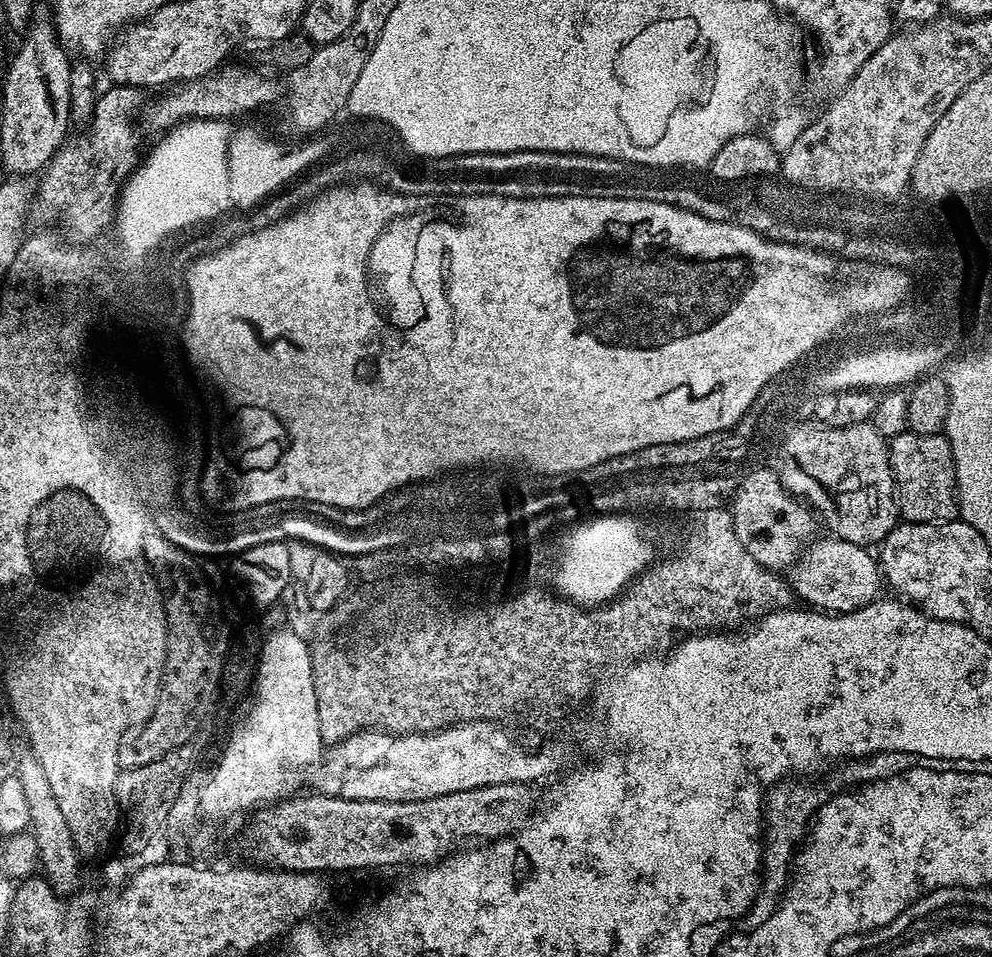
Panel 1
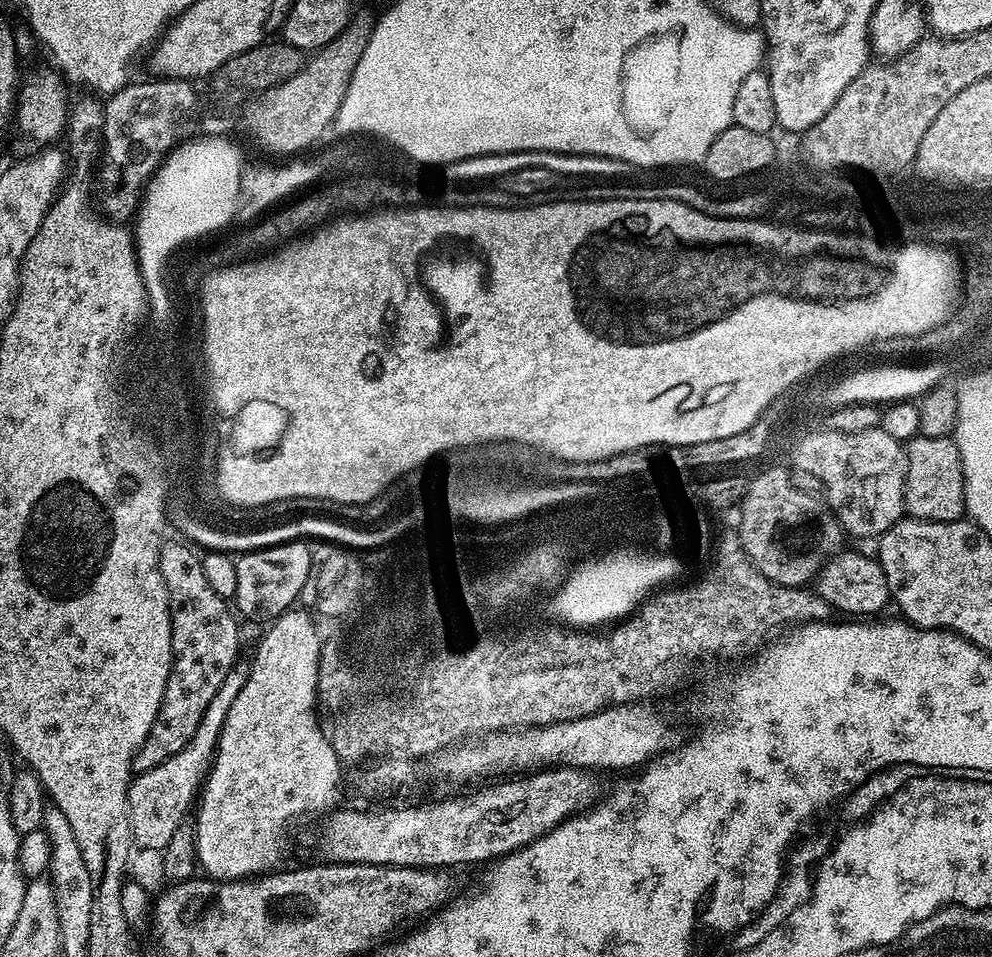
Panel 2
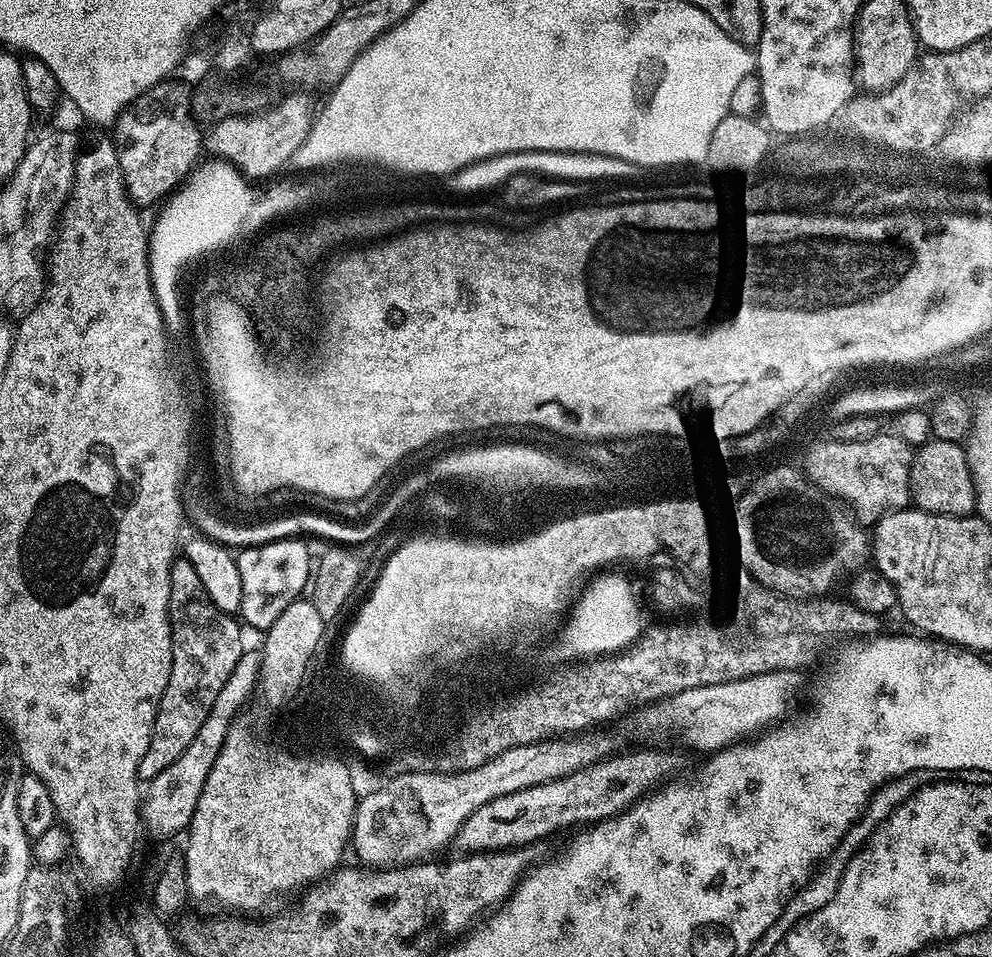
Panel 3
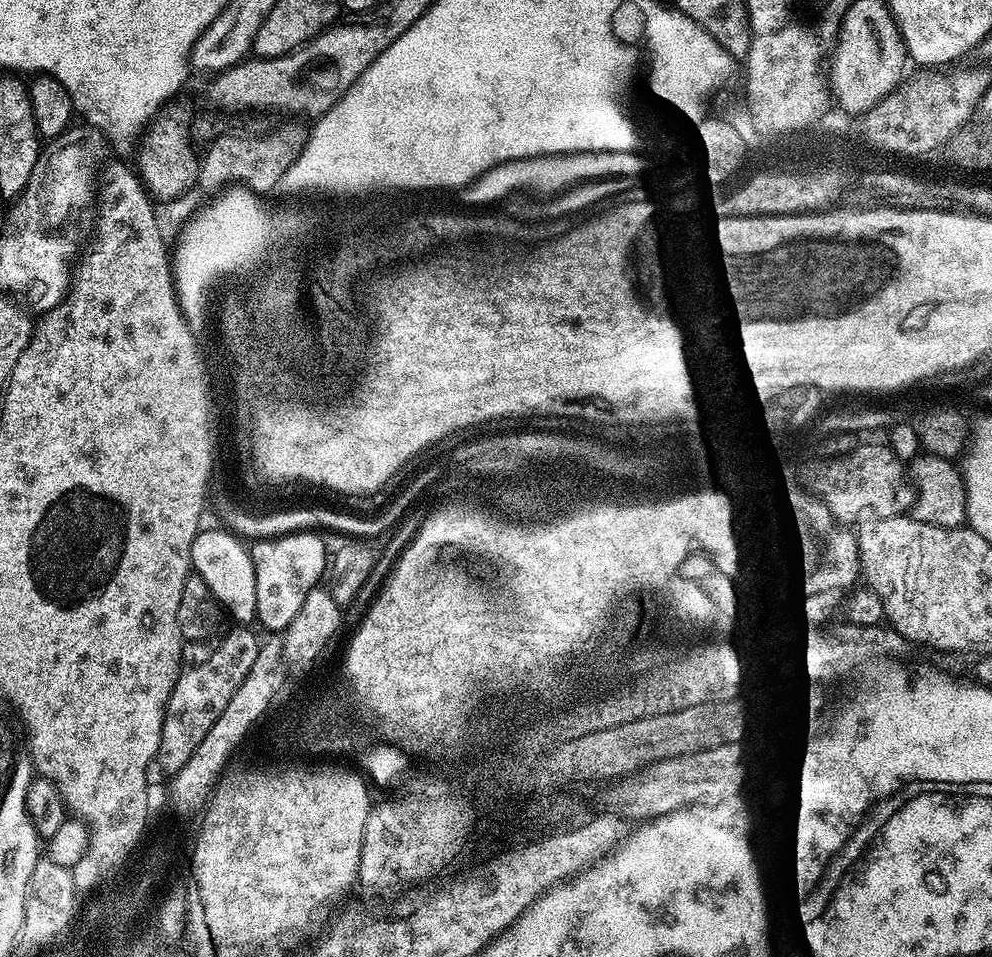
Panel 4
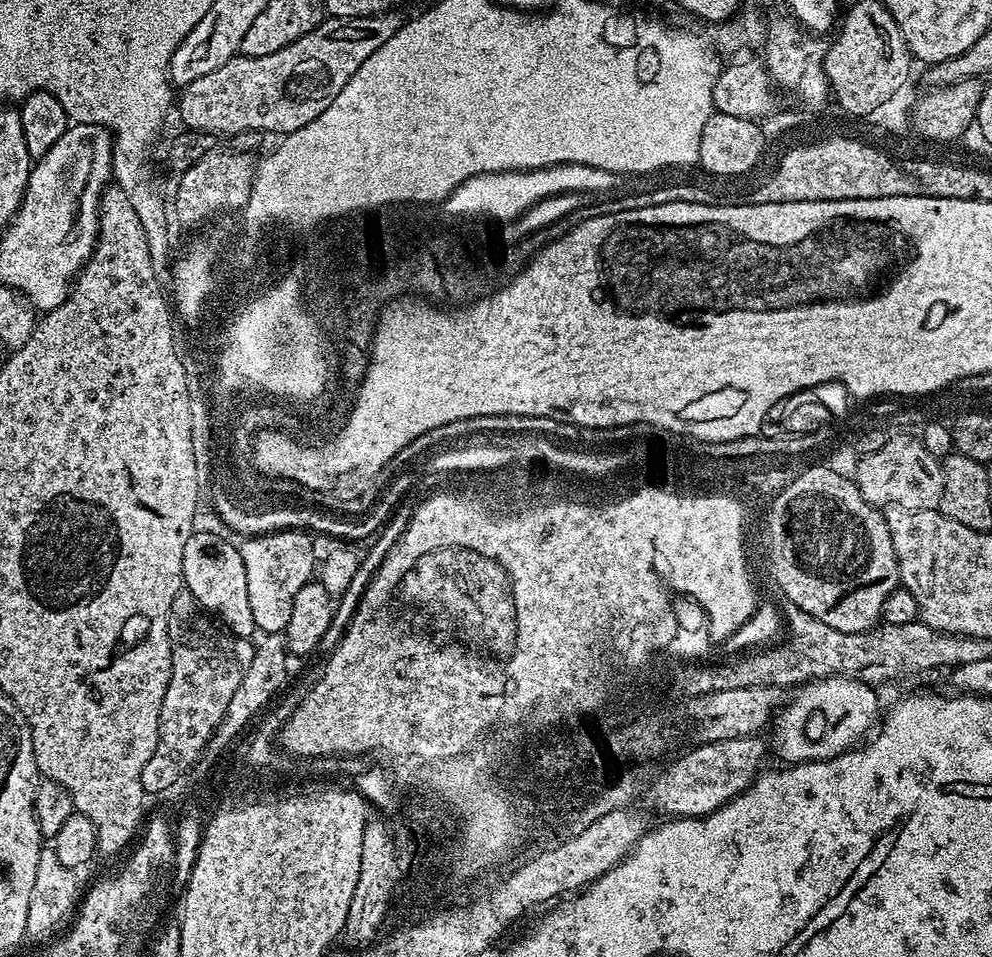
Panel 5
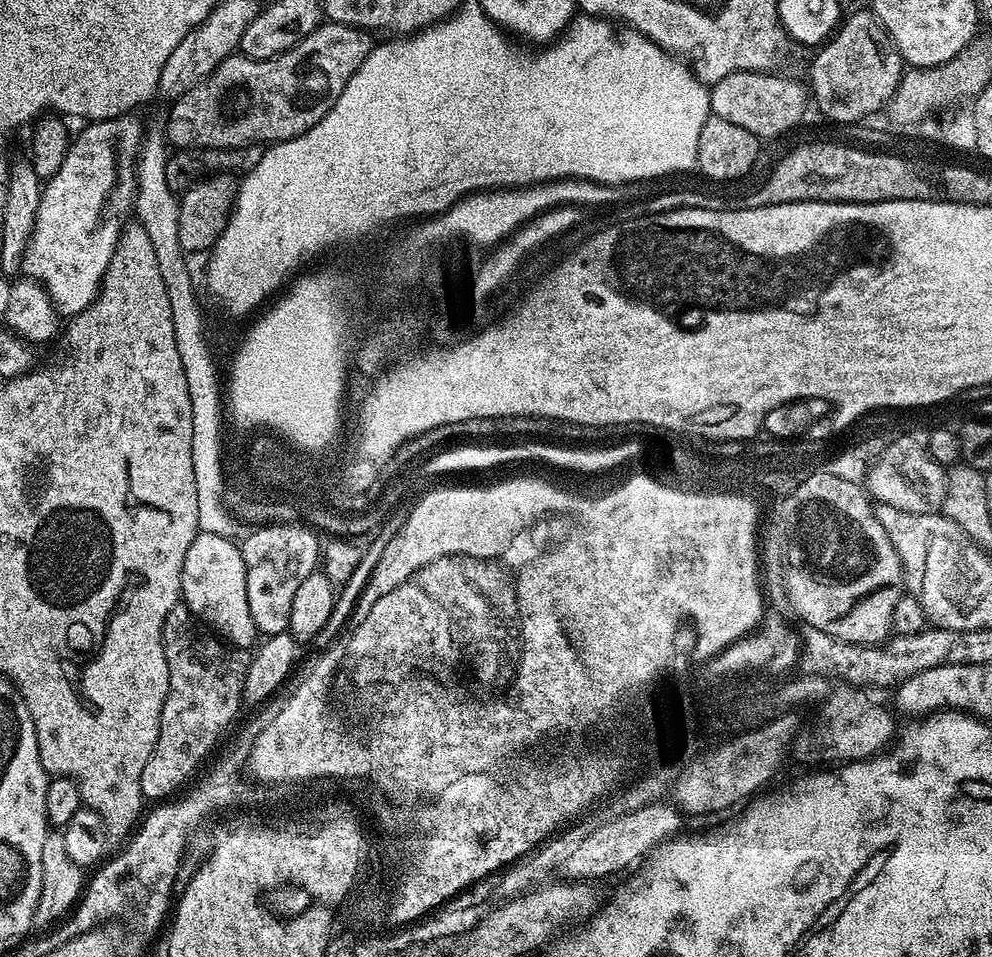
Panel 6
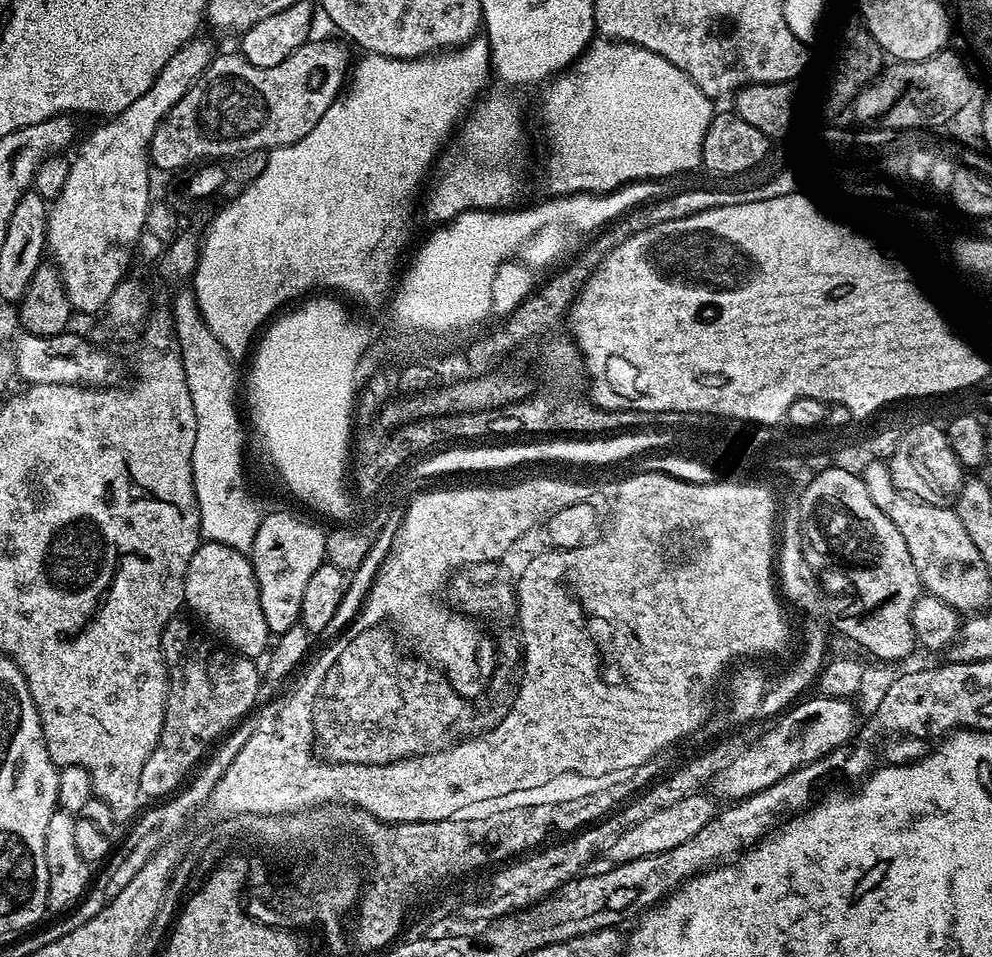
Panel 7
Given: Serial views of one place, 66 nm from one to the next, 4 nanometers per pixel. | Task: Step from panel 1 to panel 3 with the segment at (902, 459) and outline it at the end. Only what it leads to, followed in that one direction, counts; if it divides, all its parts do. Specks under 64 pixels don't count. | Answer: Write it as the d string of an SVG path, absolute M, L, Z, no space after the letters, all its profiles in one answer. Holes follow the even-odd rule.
M932 438L927 443L919 445L911 457L908 483L911 503L923 512L937 512L940 516L966 516L975 509L976 487L972 484L972 471L968 465L968 454L963 443L955 444Z

